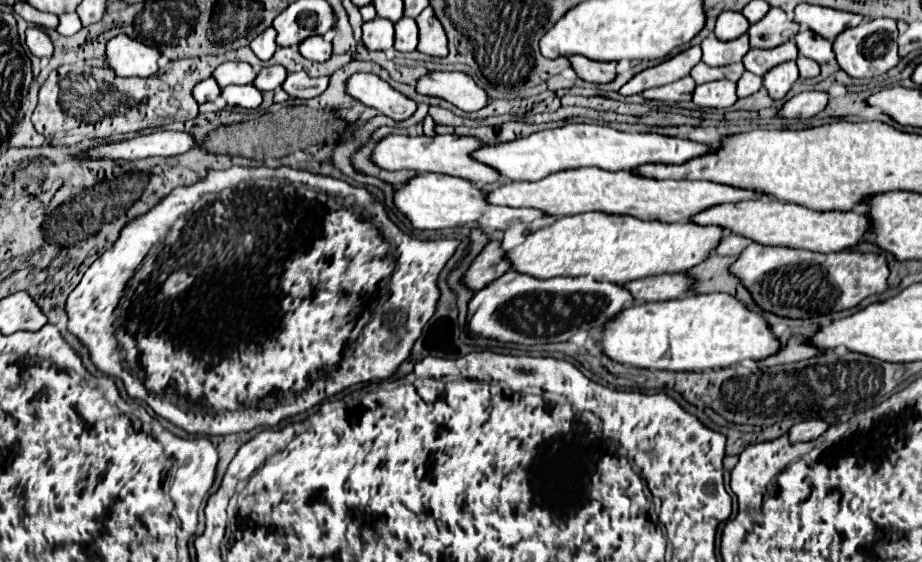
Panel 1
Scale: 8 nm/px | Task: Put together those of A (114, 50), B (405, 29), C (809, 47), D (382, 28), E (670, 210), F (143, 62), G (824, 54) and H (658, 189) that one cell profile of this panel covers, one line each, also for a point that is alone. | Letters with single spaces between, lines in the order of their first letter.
A F
B
C G
D
E H

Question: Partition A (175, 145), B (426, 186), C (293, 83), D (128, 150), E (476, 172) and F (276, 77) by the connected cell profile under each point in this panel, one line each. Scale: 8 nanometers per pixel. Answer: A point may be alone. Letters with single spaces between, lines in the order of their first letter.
A D
B
C
E
F

